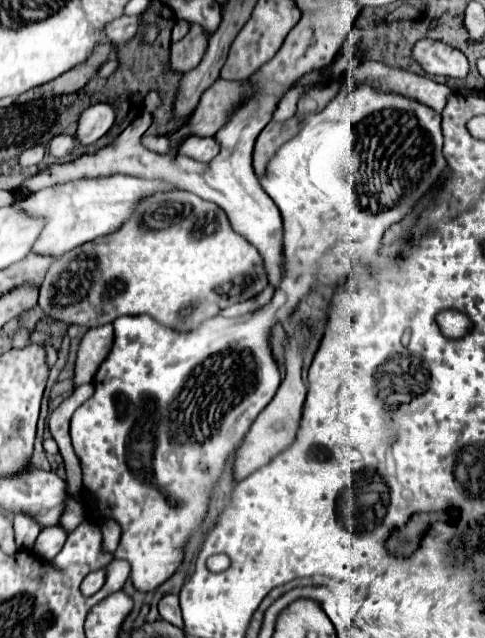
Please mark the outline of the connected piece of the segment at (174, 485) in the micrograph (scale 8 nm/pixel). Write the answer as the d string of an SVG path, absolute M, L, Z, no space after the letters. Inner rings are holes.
M346 73L344 77L344 85L340 87L338 95L326 105L324 111L304 117L302 129L300 133L290 139L286 145L282 145L278 149L278 153L274 155L274 159L268 165L266 177L260 179L262 189L272 197L272 201L276 203L276 207L280 209L282 215L282 255L284 255L284 271L282 271L282 281L274 291L274 297L270 299L268 305L264 305L262 309L256 309L254 313L242 315L242 317L234 317L234 319L226 319L226 317L214 317L210 321L204 321L200 325L200 329L196 329L194 333L178 333L172 329L166 329L164 325L154 323L152 317L148 315L138 315L138 317L118 317L114 321L114 329L116 329L116 339L114 339L114 349L110 351L110 355L106 357L106 361L100 365L96 377L94 377L94 395L92 399L88 399L84 405L80 405L76 409L76 413L72 415L70 421L70 437L72 437L72 447L74 453L80 459L80 467L82 467L82 489L84 489L84 499L86 499L86 519L90 523L102 523L102 519L114 519L120 529L122 529L122 543L118 543L118 549L114 551L116 559L126 559L132 565L132 585L138 591L152 591L158 585L162 585L168 577L172 577L172 573L182 565L184 555L186 555L186 543L190 541L190 537L194 535L194 531L202 525L206 513L208 513L208 505L212 499L212 489L218 483L224 465L230 457L230 453L234 453L234 449L242 443L242 439L246 437L246 433L250 431L254 419L258 417L258 413L272 401L272 397L278 391L280 385L280 369L278 363L272 355L270 349L270 329L292 317L292 313L296 311L296 307L300 305L300 301L310 295L316 287L320 285L336 285L338 281L342 281L348 271L358 265L358 261L354 261L354 255L350 251L354 249L362 249L362 251L370 251L376 253L380 243L382 243L382 235L384 231L392 225L402 221L412 207L432 189L432 185L440 179L442 171L446 169L446 161L442 157L442 133L440 133L440 113L436 113L432 107L400 95L400 93L384 93L378 89L372 89L370 85L358 85L358 79L352 73Z

